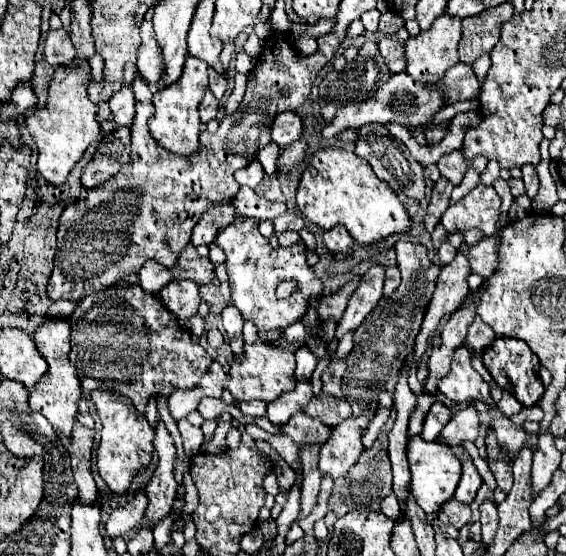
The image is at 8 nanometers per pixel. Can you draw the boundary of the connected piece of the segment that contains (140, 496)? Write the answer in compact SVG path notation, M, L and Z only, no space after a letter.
M139 490L126 506L113 509L104 524L108 536L110 538L124 536L130 530L138 528L147 505L148 498L146 498L145 490Z

